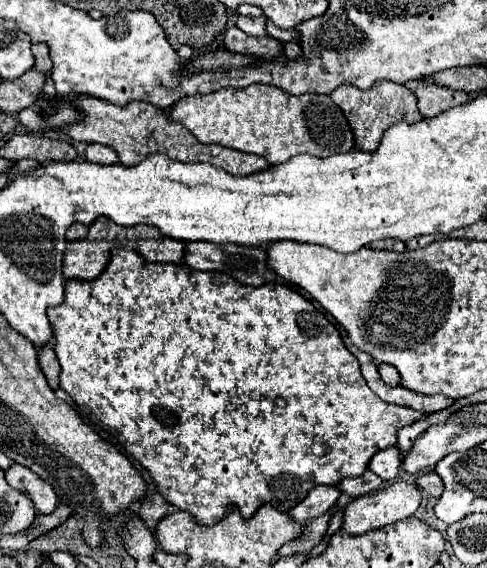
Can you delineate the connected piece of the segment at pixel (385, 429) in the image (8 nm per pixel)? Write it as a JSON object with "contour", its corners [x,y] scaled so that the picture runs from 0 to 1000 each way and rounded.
{"contour":[[[234,437],[230,458],[218,475],[193,493],[136,493],[131,532],[99,542],[99,560],[111,585],[111,620],[123,637],[123,683],[148,697],[160,718],[185,732],[189,743],[205,746],[230,768],[246,775],[263,799],[271,799],[316,842],[329,870],[366,898],[382,898],[402,908],[415,926],[439,926],[464,908],[472,891],[489,898],[501,912],[522,908],[522,901],[550,884],[563,884],[567,870],[604,870],[604,891],[616,887],[632,866],[653,852],[694,852],[706,842],[743,838],[756,824],[760,806],[776,792],[813,785],[817,754],[842,750],[871,729],[793,711],[752,683],[743,669],[735,634],[710,616],[698,585],[665,556],[653,539],[628,528],[616,514],[583,504],[546,496],[530,507],[489,500],[476,486],[460,479],[415,479],[386,475],[382,465],[337,465],[304,461],[283,451],[271,437]]]}

